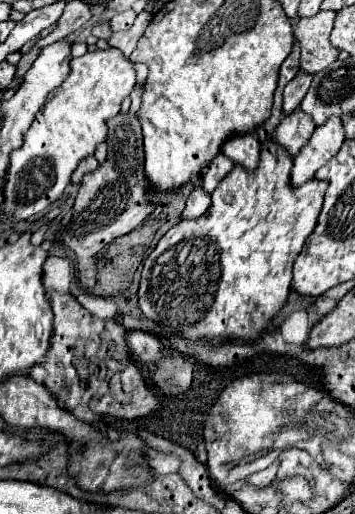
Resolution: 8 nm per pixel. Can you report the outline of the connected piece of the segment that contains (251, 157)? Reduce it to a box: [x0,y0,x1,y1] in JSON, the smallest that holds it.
[222,135,260,171]

